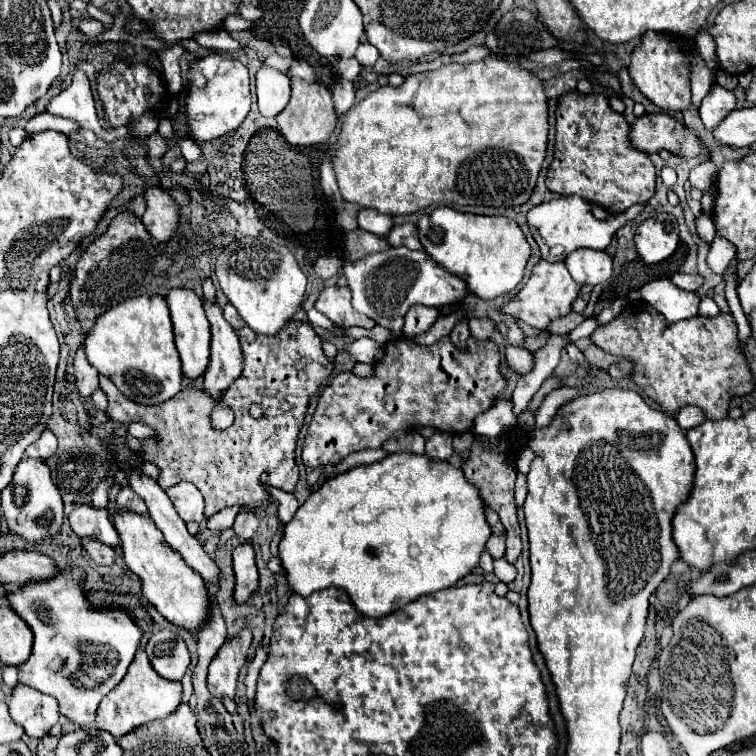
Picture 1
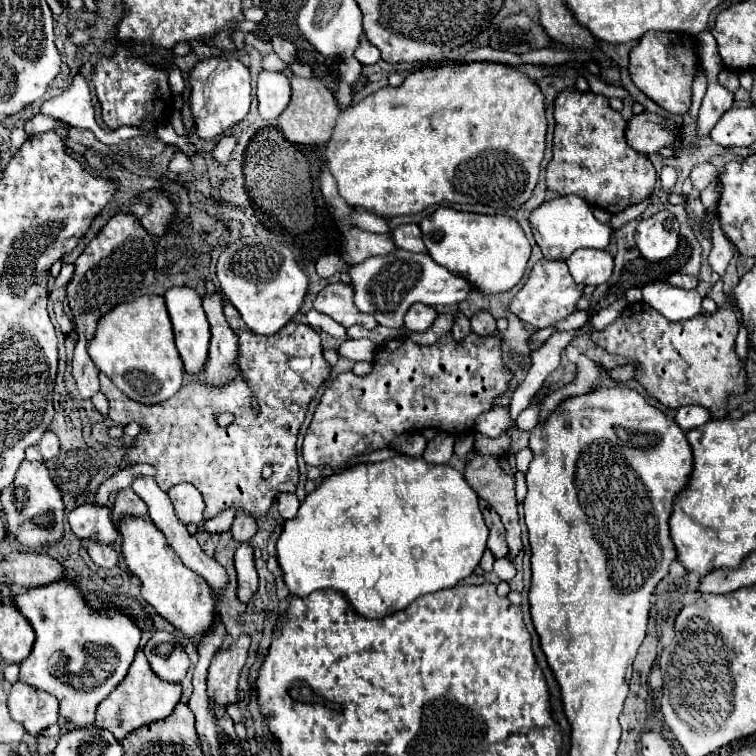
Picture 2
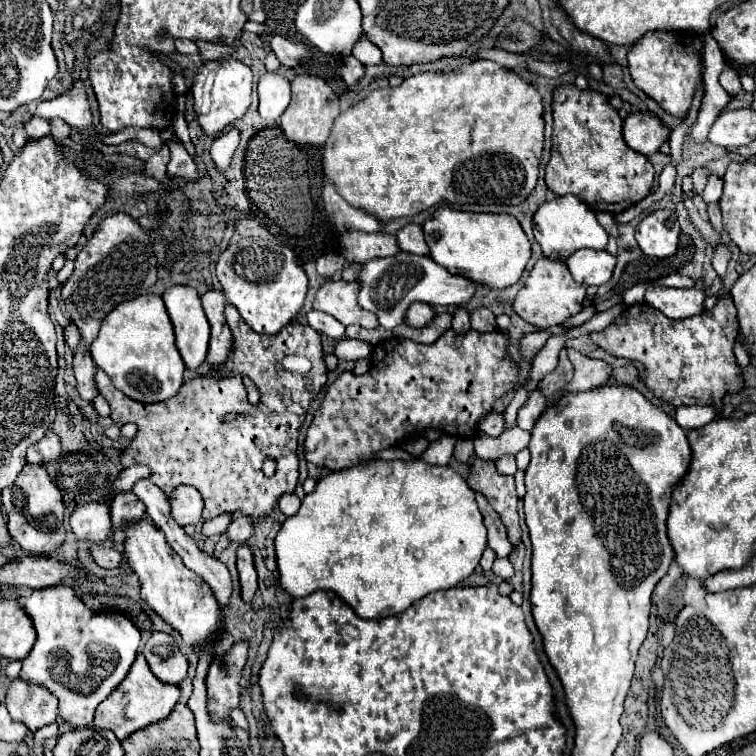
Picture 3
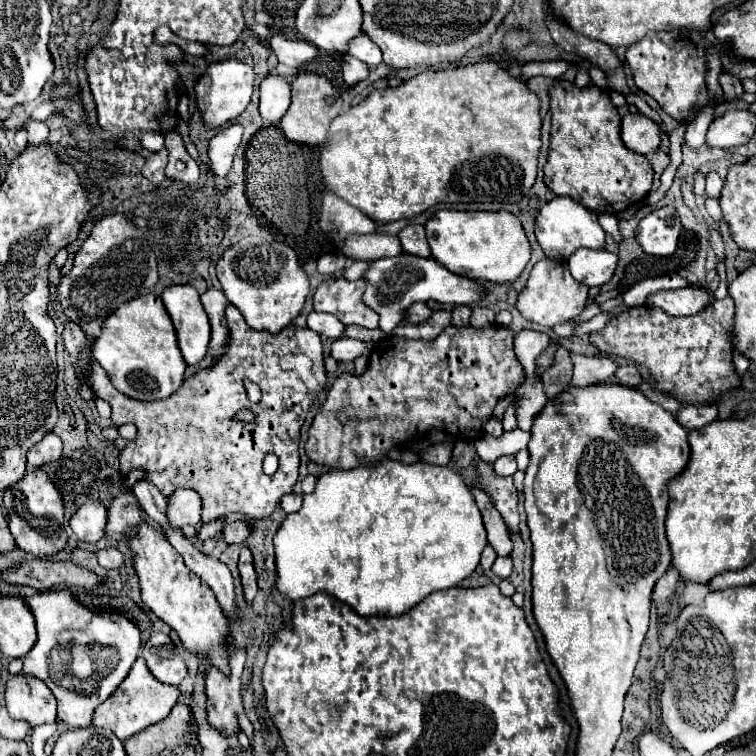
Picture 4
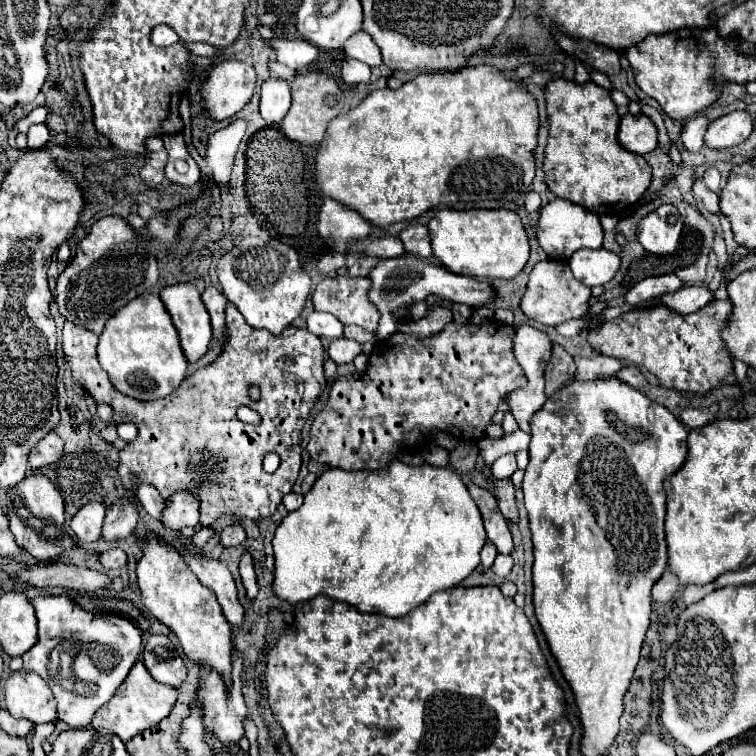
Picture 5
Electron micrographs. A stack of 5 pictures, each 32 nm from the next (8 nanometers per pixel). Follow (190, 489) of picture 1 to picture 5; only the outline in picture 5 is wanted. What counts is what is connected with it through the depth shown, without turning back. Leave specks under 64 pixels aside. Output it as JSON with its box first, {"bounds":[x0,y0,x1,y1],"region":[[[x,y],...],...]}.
{"bounds":[162,494,198,532],"region":[[[174,494],[166,500],[166,506],[162,510],[162,526],[172,532],[180,532],[184,526],[196,526],[198,524],[198,504],[192,494]]]}

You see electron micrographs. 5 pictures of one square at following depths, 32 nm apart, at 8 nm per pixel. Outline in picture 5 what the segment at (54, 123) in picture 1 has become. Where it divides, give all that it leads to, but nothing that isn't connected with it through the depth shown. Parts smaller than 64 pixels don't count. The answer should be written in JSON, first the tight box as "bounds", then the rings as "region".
{"bounds":[28,124,46,150],"region":[[[36,124],[28,130],[28,148],[30,150],[38,150],[46,144],[46,126],[44,124]]]}

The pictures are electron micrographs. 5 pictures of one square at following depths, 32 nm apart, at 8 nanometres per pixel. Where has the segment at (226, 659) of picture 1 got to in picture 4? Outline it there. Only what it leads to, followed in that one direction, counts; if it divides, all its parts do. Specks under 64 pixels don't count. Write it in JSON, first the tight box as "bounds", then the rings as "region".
{"bounds":[206,650,246,736],"region":[[[234,650],[230,654],[230,678],[220,674],[214,666],[206,674],[206,716],[208,724],[222,736],[238,736],[238,714],[244,712],[240,694],[240,676],[244,670],[246,652]]]}

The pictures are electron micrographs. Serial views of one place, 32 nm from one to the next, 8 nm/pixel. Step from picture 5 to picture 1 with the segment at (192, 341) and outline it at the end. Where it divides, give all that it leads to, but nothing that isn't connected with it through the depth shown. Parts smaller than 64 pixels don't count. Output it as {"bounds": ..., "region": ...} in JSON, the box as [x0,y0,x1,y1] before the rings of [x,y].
{"bounds":[166,288,210,380],"region":[[[172,288],[166,294],[166,302],[168,302],[172,324],[174,324],[176,348],[180,352],[182,372],[194,380],[200,374],[204,374],[204,368],[208,366],[208,348],[210,348],[210,324],[206,320],[204,308],[202,308],[202,298],[198,298],[194,290]]]}

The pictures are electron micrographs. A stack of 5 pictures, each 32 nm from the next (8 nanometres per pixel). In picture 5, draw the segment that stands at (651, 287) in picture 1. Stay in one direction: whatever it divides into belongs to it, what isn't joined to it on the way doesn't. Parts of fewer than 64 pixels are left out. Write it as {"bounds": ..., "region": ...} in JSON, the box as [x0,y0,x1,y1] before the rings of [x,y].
{"bounds":[658,284,714,314],"region":[[[700,284],[700,286],[684,286],[676,292],[664,294],[664,296],[660,296],[658,302],[672,308],[674,312],[690,314],[690,312],[696,312],[698,308],[702,308],[704,304],[708,304],[712,300],[714,300],[712,290],[704,284]]]}

